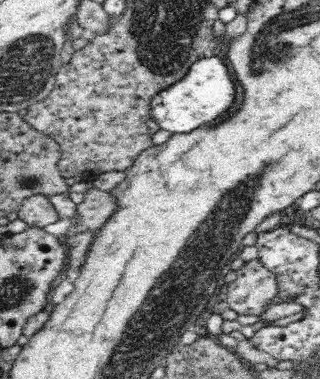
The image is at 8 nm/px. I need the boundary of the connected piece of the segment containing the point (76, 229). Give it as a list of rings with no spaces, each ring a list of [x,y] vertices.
[[[94,187],[84,193],[84,200],[77,205],[78,218],[71,221],[72,226],[66,236],[88,230],[99,231],[106,221],[117,212],[117,200],[111,191],[99,191]]]

